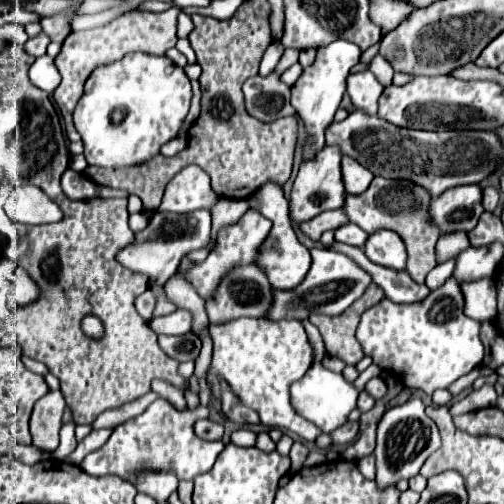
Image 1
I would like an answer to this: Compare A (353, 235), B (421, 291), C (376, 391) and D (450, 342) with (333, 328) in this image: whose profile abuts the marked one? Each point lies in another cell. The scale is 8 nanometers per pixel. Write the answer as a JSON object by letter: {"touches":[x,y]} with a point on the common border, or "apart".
{"A":"apart","B":{"touches":[380,287]},"C":"apart","D":{"touches":[359,323]}}

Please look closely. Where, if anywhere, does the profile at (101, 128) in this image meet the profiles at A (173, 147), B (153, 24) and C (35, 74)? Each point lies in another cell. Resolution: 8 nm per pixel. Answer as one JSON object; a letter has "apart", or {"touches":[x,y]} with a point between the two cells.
{"A":{"touches":[168,141]},"B":{"touches":[86,80]},"C":"apart"}

